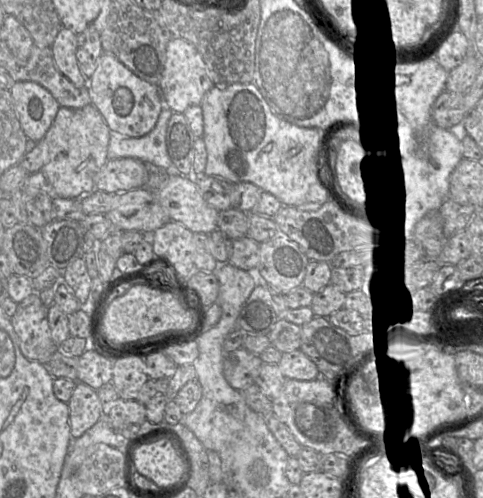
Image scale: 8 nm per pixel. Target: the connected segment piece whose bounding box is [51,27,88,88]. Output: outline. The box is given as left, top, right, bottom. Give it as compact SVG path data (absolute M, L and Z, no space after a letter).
M62 27L51 45L51 50L59 72L77 88L87 86L88 79L81 73L76 58L77 34Z

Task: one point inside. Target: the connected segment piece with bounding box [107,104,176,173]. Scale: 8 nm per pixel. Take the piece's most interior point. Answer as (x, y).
(151, 149)

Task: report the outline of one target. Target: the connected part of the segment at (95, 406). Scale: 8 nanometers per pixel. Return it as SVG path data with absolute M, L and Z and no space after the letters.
M82 382L76 383L67 404L72 440L79 438L103 417L97 392Z

